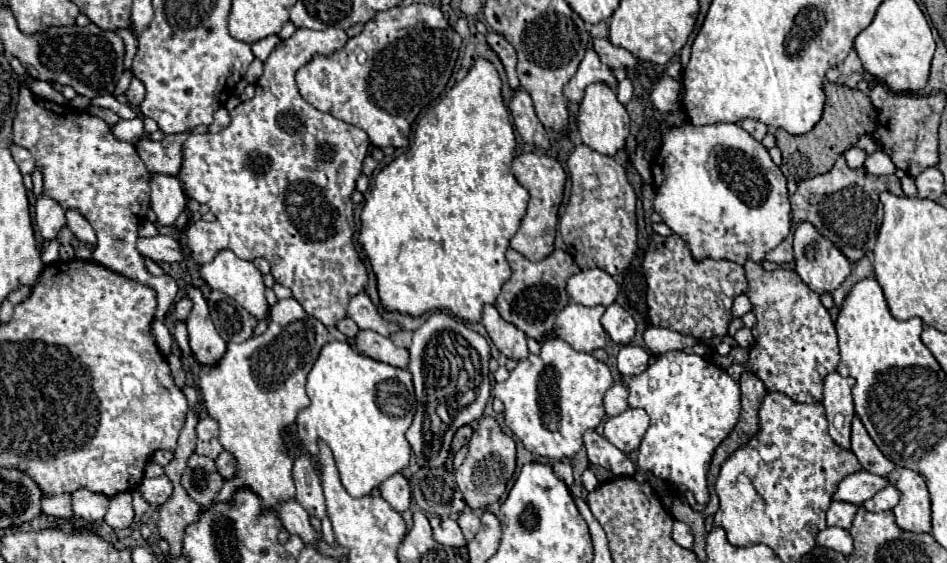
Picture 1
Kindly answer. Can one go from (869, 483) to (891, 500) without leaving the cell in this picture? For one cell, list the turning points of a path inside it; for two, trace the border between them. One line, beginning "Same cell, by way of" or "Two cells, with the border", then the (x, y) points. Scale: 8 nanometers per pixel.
Two cells, with the border (863, 505), (866, 500), (873, 498), (880, 490), (888, 487), (892, 482)

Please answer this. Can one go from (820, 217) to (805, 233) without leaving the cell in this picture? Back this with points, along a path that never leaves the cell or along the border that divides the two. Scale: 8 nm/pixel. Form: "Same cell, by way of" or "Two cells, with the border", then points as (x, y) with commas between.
Two cells, with the border (794, 232), (802, 222), (811, 222), (818, 232), (832, 240), (840, 248), (841, 253), (844, 253), (845, 257), (848, 257), (848, 260), (853, 263)

